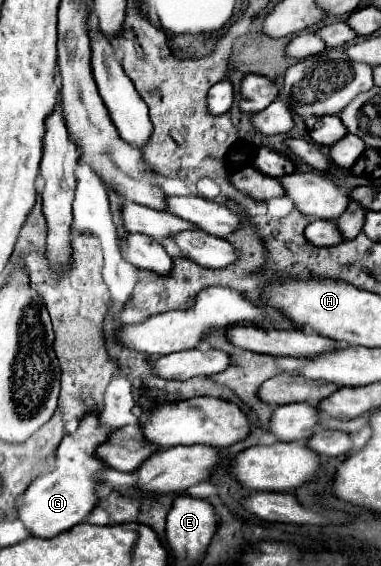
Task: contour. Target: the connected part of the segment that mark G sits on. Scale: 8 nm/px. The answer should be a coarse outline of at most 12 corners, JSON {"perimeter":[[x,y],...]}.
{"perimeter":[[86,414],[56,468],[22,494],[18,520],[36,538],[80,524],[96,504],[96,448],[110,430]]}

